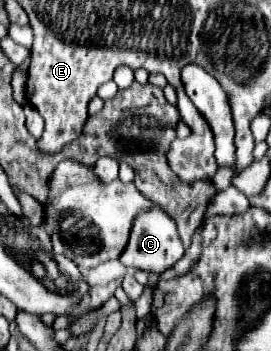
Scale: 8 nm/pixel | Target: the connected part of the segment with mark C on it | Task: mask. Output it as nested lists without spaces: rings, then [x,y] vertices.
[[[151,204],[149,210],[135,216],[133,228],[129,234],[129,242],[127,242],[125,250],[121,252],[119,260],[125,266],[135,266],[135,268],[149,270],[149,272],[165,272],[183,256],[183,252],[185,250],[181,246],[175,220],[159,204]]]

